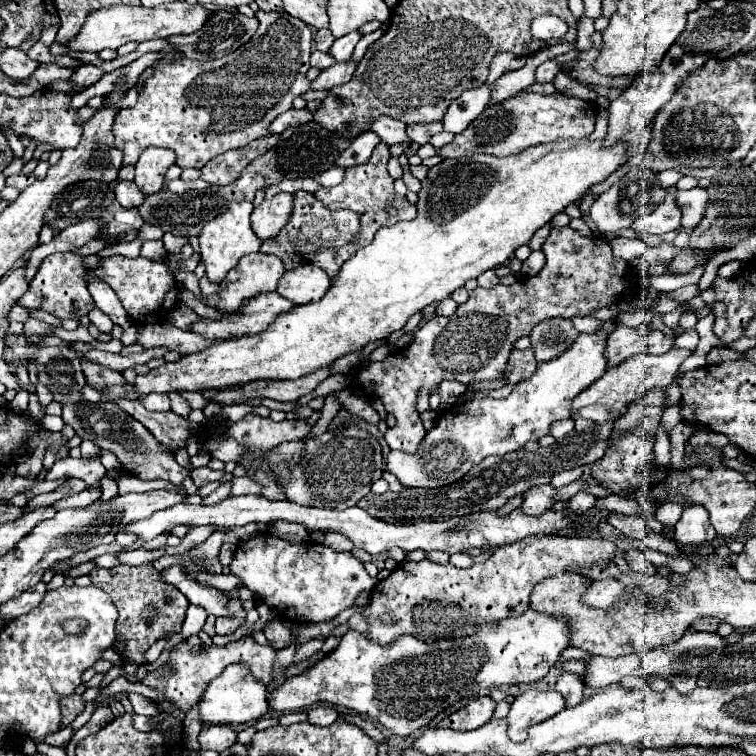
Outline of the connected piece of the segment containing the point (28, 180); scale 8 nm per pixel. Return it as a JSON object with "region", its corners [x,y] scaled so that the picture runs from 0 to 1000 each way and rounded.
{"region":[[[22,229],[22,231],[15,231],[15,234],[9,237],[9,245],[17,245],[17,247],[22,247],[25,253],[30,253],[30,250],[38,247],[44,239],[46,239],[46,231],[44,231],[44,229],[38,229],[38,231]]]}

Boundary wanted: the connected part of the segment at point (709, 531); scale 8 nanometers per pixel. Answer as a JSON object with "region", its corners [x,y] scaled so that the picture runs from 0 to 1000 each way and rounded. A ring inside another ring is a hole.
{"region":[[[903,665],[903,681],[893,694],[893,716],[901,721],[927,724],[946,713],[943,694],[938,692],[938,679],[925,665]]]}

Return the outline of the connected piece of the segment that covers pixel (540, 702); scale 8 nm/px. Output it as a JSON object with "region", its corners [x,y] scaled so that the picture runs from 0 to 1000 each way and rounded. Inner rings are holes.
{"region":[[[694,914],[689,917],[671,946],[673,975],[681,980],[694,978],[694,964],[705,956],[716,956],[747,938],[747,922],[739,914]]]}

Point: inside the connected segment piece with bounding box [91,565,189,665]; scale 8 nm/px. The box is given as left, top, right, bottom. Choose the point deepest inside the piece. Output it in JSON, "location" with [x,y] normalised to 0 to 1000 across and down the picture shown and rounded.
{"location":[189,792]}

